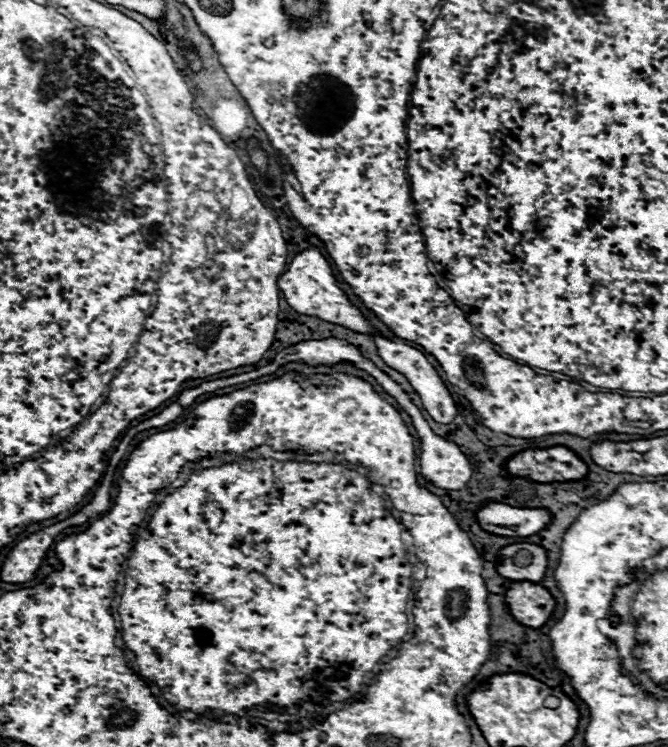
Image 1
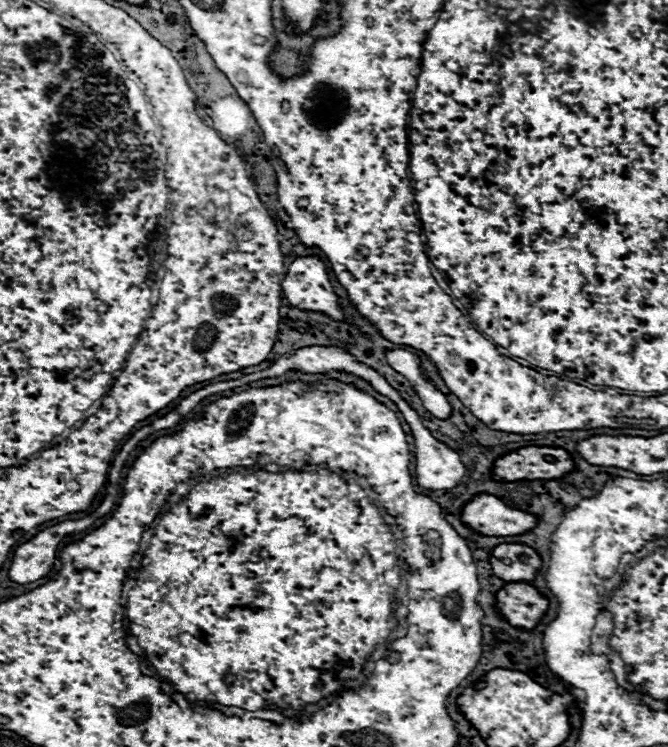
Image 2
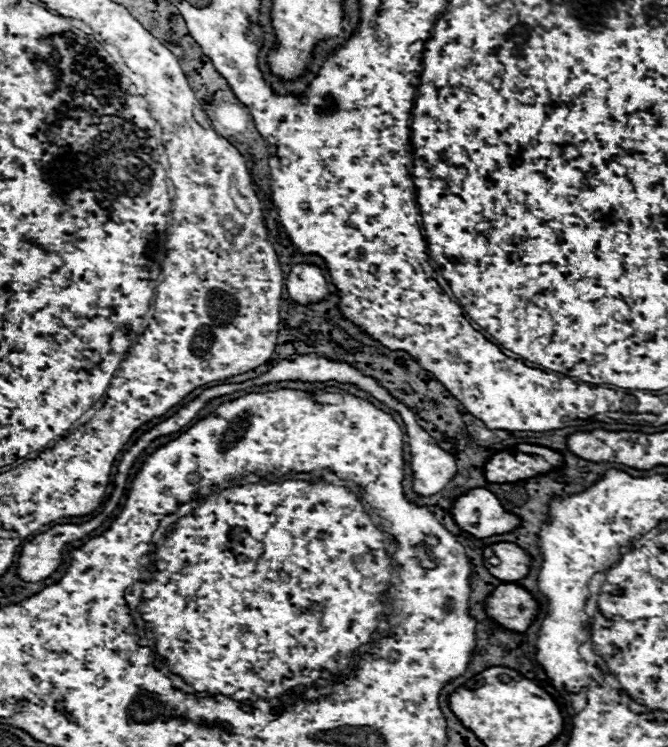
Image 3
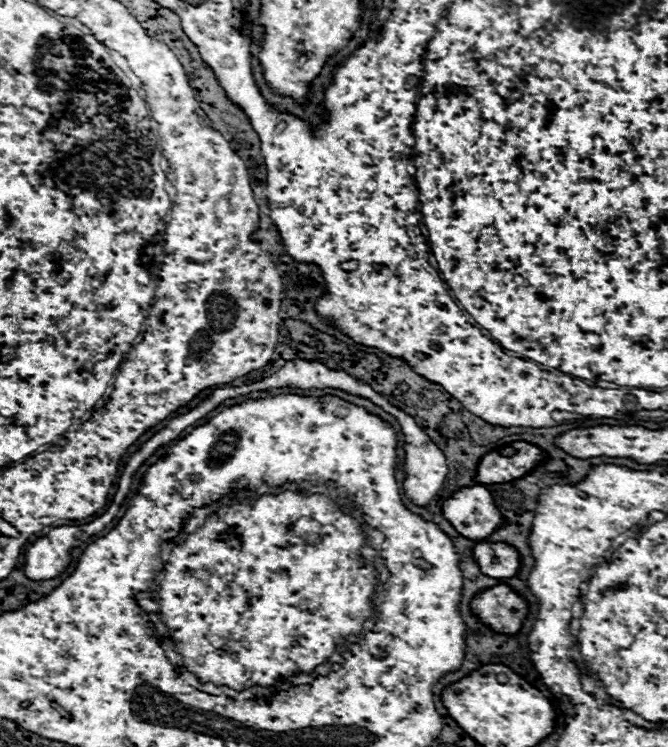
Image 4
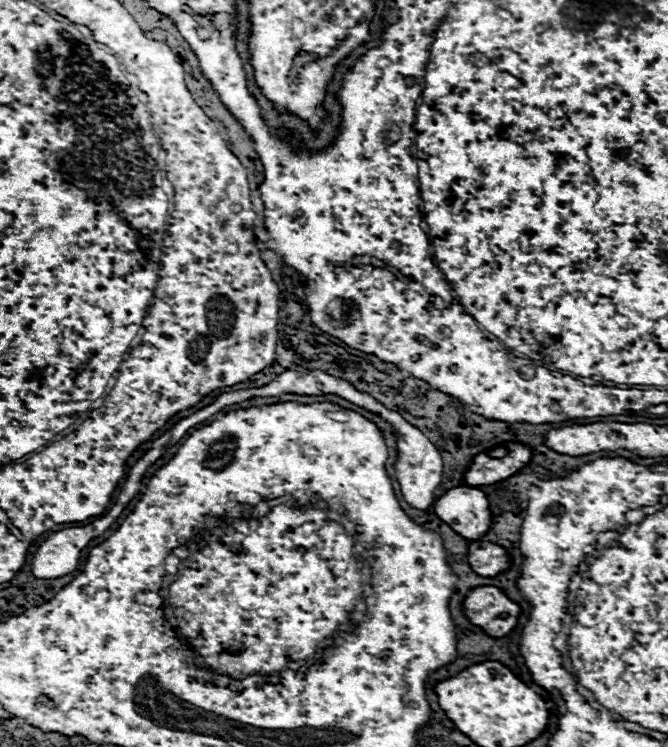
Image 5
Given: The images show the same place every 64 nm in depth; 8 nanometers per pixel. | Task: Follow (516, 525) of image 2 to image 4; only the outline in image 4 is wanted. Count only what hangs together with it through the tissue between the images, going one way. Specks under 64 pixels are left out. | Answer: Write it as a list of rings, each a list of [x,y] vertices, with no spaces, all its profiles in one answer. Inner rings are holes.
[[[480,484],[454,492],[444,502],[442,514],[470,540],[486,540],[504,524],[504,516],[494,506],[492,494]]]

